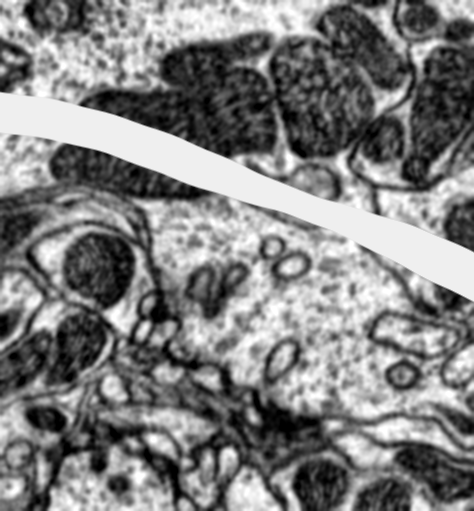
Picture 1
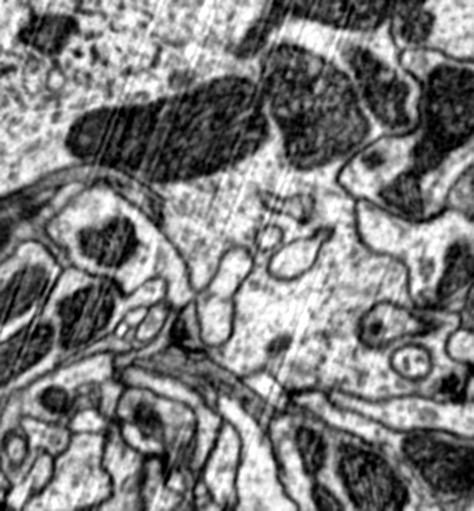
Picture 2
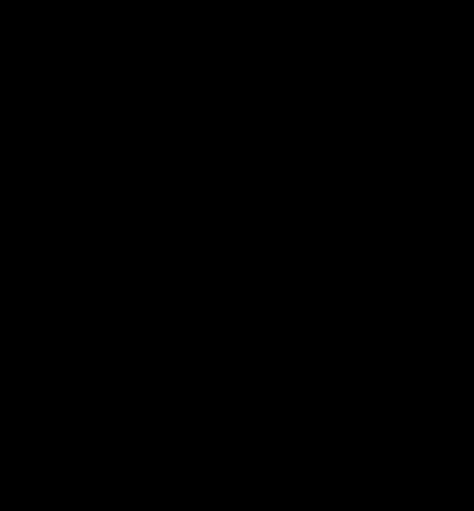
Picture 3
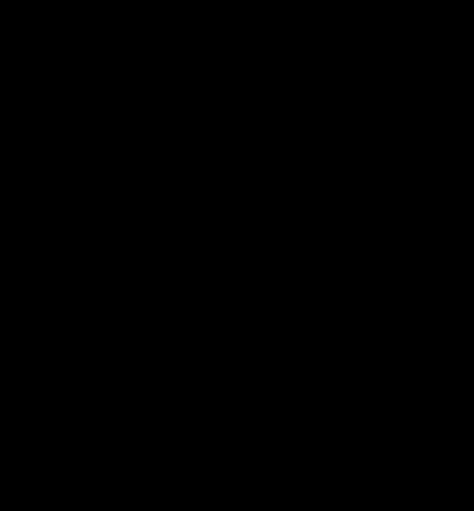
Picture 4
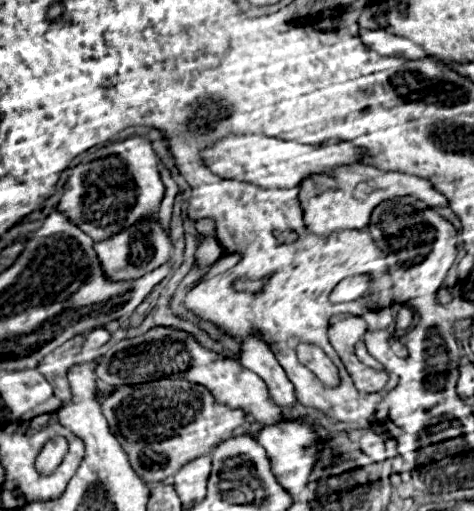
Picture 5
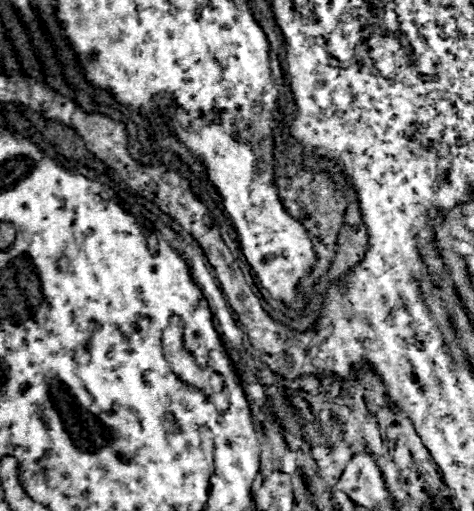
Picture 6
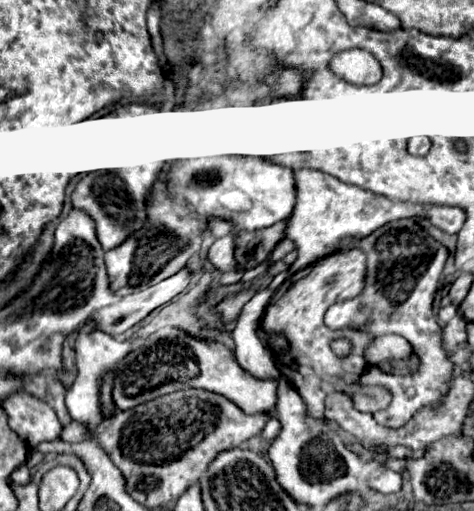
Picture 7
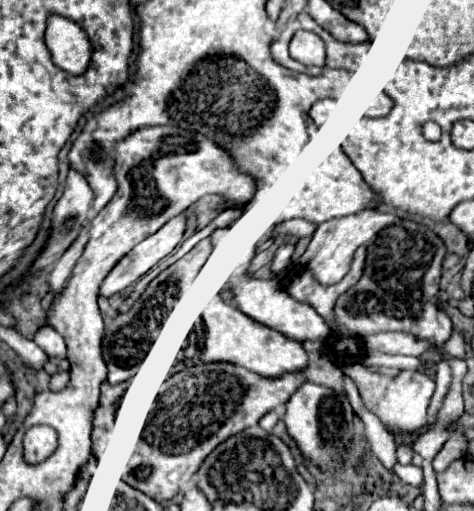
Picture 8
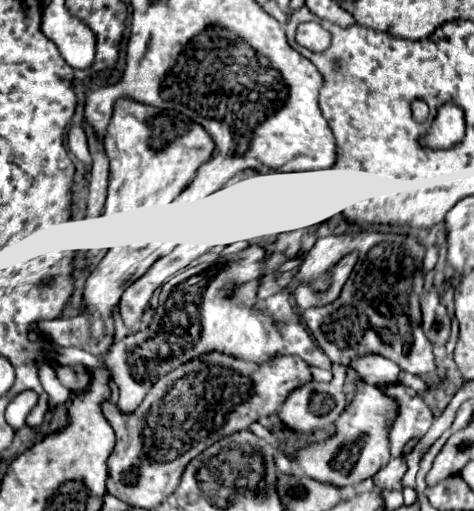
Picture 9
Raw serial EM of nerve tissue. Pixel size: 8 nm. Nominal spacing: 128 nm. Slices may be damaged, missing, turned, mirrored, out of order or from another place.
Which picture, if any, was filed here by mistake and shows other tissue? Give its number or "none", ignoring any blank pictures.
6

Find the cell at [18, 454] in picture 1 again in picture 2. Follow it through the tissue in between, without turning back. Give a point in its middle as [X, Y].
[17, 448]

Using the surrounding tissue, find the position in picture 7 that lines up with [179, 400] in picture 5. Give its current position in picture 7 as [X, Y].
[181, 418]

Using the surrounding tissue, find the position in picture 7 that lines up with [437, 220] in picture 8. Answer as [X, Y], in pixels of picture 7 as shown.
[427, 229]

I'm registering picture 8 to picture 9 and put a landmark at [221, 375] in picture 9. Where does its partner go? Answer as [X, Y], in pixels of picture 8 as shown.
[227, 367]

